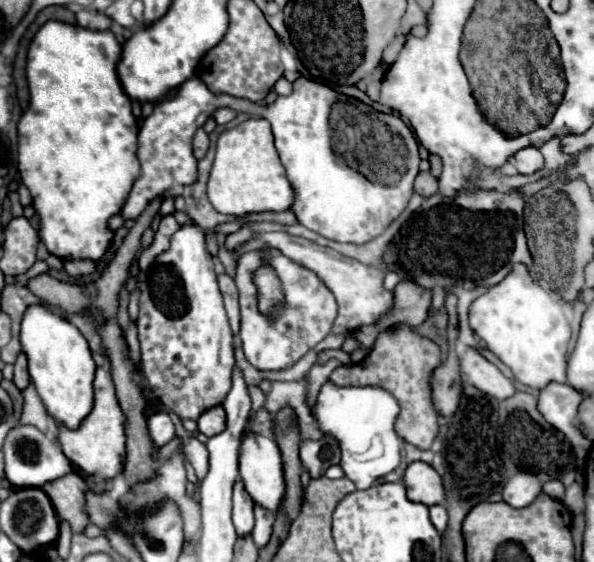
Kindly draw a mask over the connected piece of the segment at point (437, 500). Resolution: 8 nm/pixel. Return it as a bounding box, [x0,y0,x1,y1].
[403,463,445,505]

